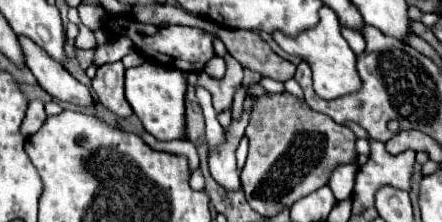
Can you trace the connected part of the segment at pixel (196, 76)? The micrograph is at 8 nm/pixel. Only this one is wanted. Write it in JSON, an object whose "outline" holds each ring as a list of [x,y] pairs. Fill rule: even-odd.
{"outline":[[[231,55],[225,57],[225,63],[227,63],[227,73],[223,79],[211,79],[203,71],[189,73],[189,79],[187,79],[189,85],[201,85],[213,95],[213,109],[217,115],[231,107],[233,95],[235,95],[237,87],[241,87],[241,79],[243,79],[243,67]]]}

